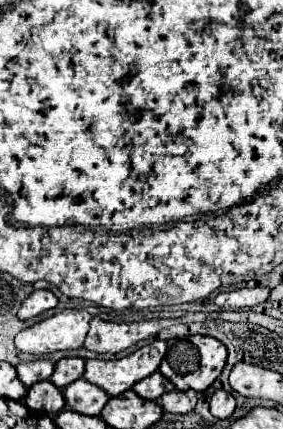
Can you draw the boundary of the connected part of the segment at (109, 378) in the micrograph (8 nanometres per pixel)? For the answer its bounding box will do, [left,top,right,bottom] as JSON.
[83,341,165,397]

